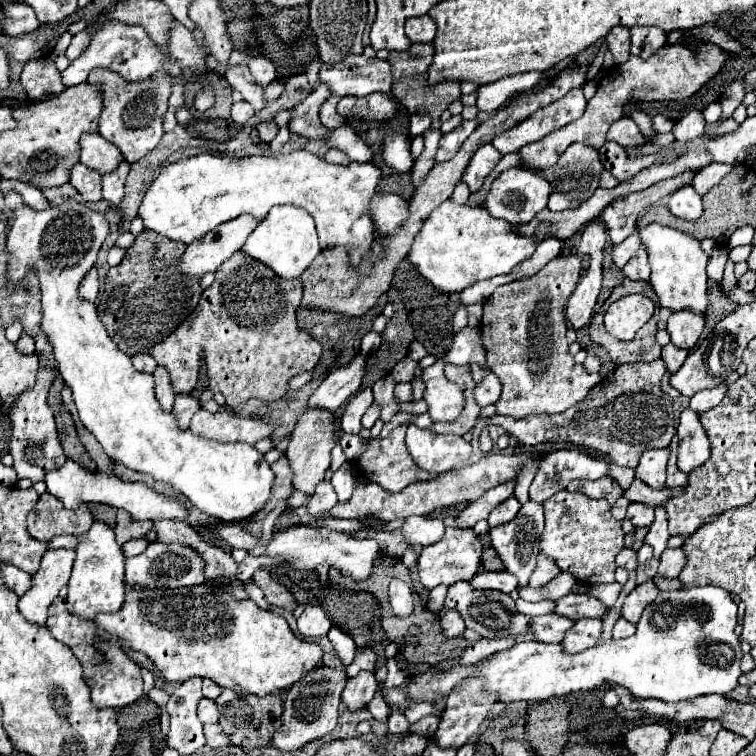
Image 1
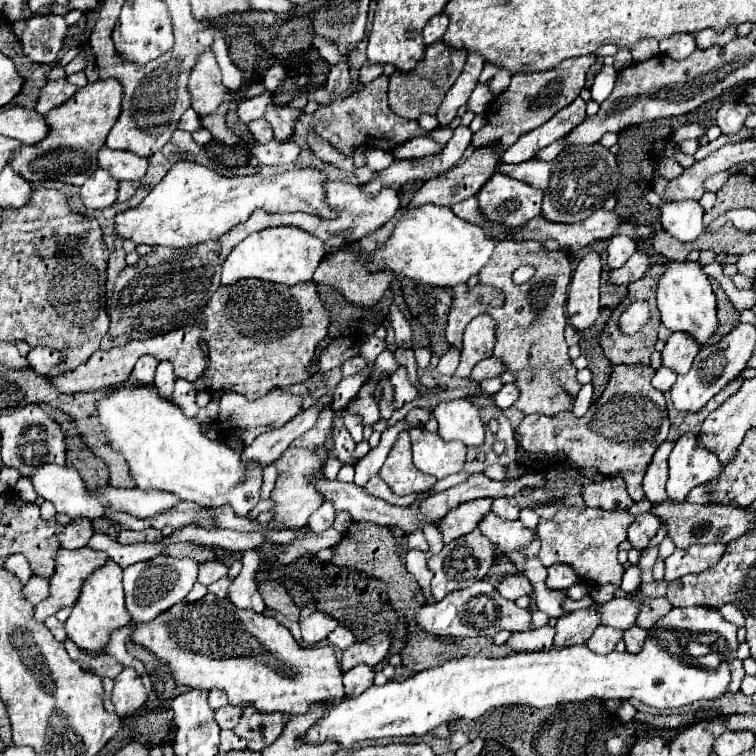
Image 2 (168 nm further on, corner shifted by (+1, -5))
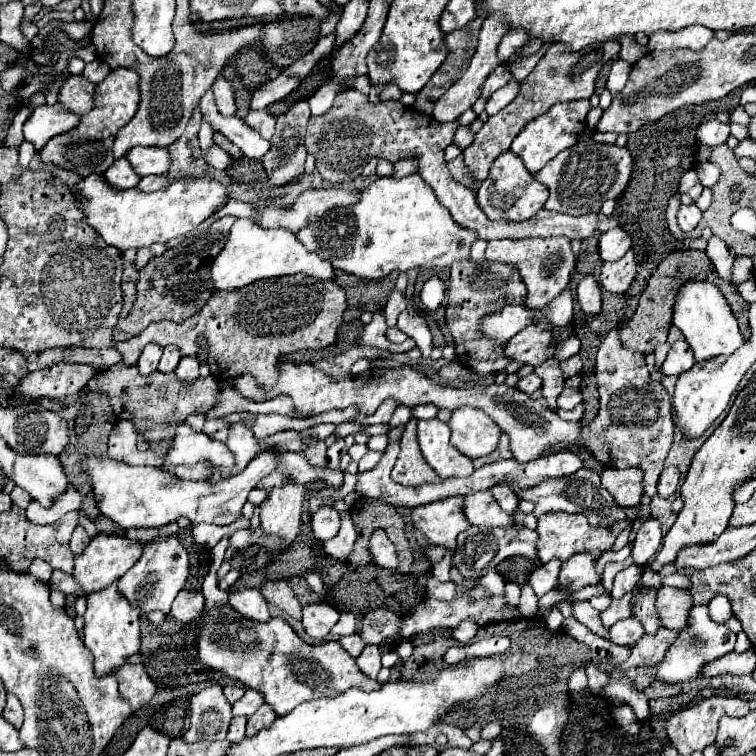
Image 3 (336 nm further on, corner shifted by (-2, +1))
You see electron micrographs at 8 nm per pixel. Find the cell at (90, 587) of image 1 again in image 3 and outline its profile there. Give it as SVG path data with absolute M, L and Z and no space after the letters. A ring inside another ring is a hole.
M117 581L107 589L87 595L87 611L83 621L83 643L93 655L93 667L99 677L121 667L129 655L139 653L139 609L131 607L129 601L119 593Z

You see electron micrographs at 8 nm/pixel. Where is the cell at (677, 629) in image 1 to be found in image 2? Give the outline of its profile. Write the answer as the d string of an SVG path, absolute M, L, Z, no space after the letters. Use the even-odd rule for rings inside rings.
M674 607L656 627L648 629L648 639L644 649L638 655L628 651L618 653L612 651L608 655L600 655L590 651L586 645L536 651L536 653L512 653L502 659L486 659L486 657L460 657L436 665L432 669L424 669L406 681L388 681L382 687L372 685L356 699L344 699L342 703L332 705L324 717L314 723L306 731L306 741L310 743L326 743L336 741L342 749L352 749L356 743L364 739L382 739L382 737L406 737L406 735L426 735L434 727L442 723L450 723L454 719L478 719L490 707L500 705L530 705L530 707L552 707L570 701L586 701L586 699L636 699L644 705L658 709L680 709L688 703L700 699L716 699L726 693L730 683L728 665L736 655L736 625L722 619L718 609L714 607Z

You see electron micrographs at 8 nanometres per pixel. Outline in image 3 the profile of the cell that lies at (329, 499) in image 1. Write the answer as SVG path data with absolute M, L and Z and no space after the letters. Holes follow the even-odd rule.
M321 505L319 511L311 517L313 535L321 541L327 541L339 531L339 513L331 505Z

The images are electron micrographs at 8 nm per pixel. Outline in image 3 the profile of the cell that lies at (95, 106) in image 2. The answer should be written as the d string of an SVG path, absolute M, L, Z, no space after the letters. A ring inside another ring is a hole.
M119 67L113 69L95 89L95 105L91 109L91 113L81 115L81 121L75 129L55 135L41 151L39 151L39 159L43 163L53 163L59 165L67 171L73 171L81 177L87 177L91 173L103 173L111 167L113 163L113 139L117 135L117 131L135 115L137 105L139 105L139 75L131 69Z

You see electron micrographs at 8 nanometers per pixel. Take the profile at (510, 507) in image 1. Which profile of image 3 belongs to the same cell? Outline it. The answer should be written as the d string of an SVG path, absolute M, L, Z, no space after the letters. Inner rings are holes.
M497 485L495 489L491 487L491 493L493 493L493 497L495 497L495 501L501 505L501 509L505 511L505 513L513 513L515 509L517 509L517 503L519 503L519 499L517 499L517 495L513 493L513 489L507 485Z

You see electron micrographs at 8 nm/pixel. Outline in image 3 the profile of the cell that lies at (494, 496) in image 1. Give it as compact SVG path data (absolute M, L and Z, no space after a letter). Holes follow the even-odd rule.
M449 497L415 507L411 519L435 545L443 545L447 549L453 549L455 537L471 527L463 517L463 497Z

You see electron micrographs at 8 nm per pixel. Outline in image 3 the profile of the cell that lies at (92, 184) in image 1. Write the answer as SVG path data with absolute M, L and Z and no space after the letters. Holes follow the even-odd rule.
M125 157L113 161L113 165L103 173L105 183L109 183L113 189L123 191L123 189L131 189L139 183L139 175L133 171L133 167L129 165L129 161Z

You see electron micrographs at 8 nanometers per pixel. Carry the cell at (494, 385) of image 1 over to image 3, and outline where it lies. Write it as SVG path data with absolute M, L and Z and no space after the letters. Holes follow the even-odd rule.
M531 373L531 377L525 377L525 379L521 379L517 383L517 389L523 391L523 393L527 393L527 395L531 395L533 391L537 391L539 387L541 387L541 379L535 373Z

